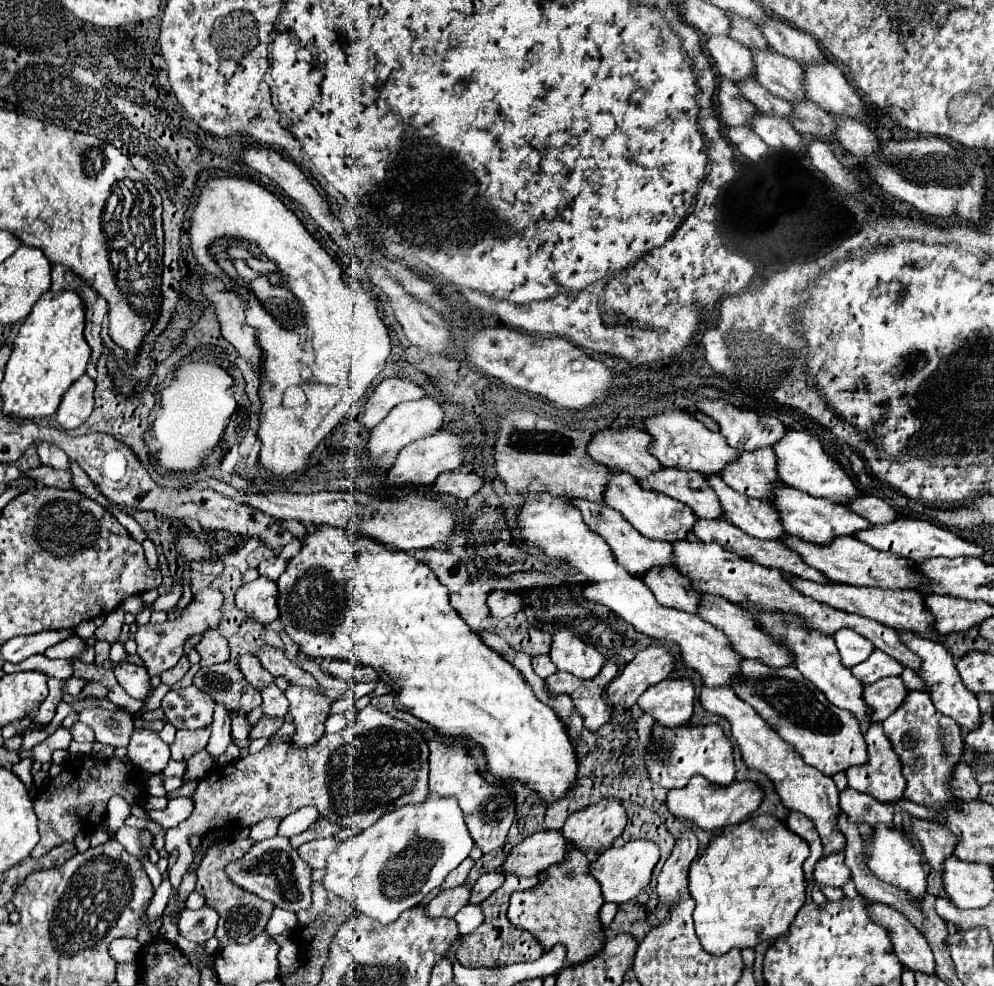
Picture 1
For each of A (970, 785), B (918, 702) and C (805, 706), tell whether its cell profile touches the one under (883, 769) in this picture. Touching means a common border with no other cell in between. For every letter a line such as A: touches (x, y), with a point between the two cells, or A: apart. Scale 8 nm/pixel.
A: apart
B: touches (897, 756)
C: touches (867, 754)

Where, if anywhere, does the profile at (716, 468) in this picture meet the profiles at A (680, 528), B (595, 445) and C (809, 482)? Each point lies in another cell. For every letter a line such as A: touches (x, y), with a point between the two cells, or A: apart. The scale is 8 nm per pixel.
A: apart
B: touches (650, 447)
C: apart

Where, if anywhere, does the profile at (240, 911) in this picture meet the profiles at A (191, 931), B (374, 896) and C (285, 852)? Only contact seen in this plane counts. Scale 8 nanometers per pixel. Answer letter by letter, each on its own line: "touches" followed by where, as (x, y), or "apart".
A: touches (218, 917)
B: apart
C: touches (241, 886)

